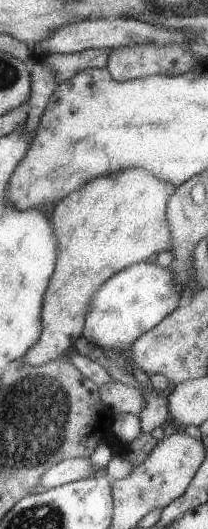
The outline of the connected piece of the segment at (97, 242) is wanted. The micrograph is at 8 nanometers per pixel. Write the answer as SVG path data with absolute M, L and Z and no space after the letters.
M119 169L119 173L107 173L87 181L81 189L63 197L59 205L51 207L51 217L55 219L54 231L59 239L58 261L42 301L42 333L33 347L20 357L20 361L26 362L27 365L41 365L57 358L81 337L83 324L91 309L91 301L111 276L131 264L147 262L159 252L171 251L174 248L166 207L175 191L175 185L157 181L147 171Z

